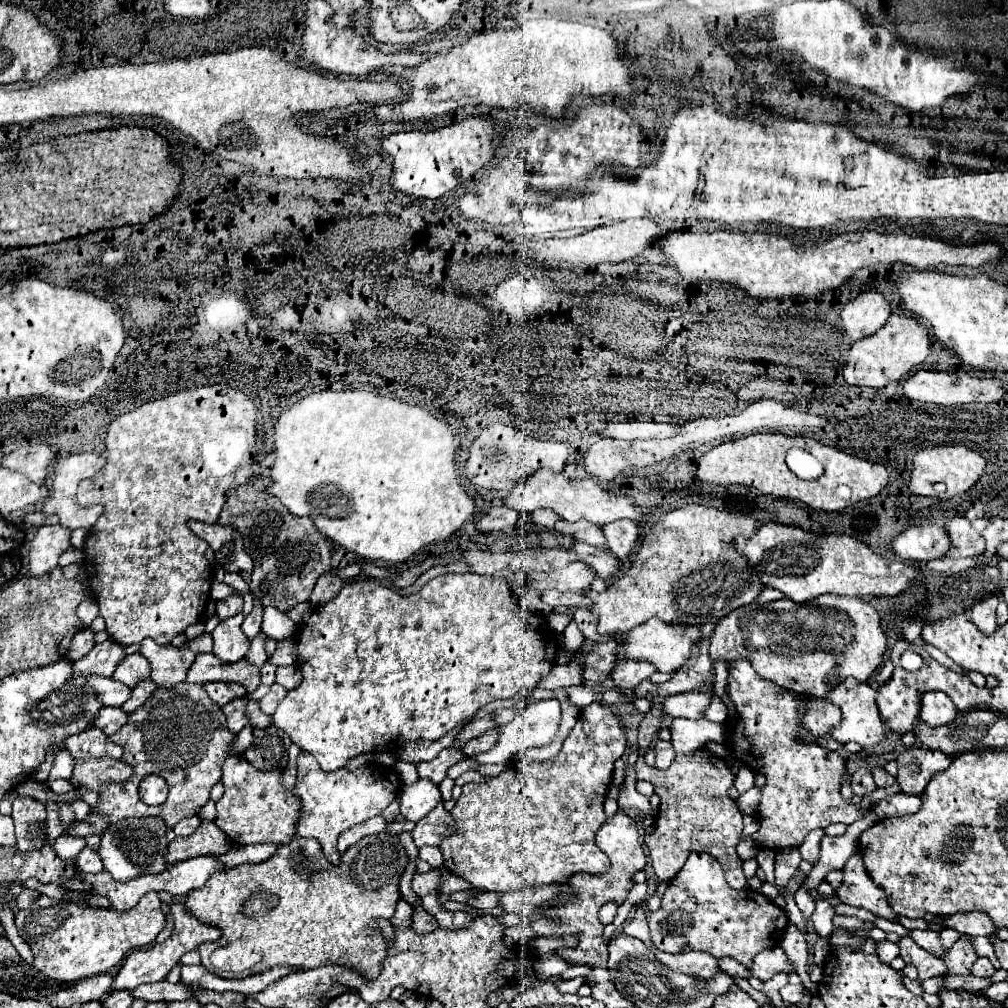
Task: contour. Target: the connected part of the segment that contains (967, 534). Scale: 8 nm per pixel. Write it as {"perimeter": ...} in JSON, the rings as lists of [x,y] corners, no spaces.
{"perimeter":[[[954,517],[948,521],[948,533],[952,539],[952,549],[948,557],[974,557],[984,553],[984,539],[972,529],[970,521],[964,517]]]}

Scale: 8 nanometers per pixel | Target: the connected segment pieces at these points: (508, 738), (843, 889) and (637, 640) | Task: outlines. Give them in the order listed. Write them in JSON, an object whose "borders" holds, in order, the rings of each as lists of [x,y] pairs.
{"borders":[[[[556,699],[530,703],[510,723],[500,727],[496,745],[490,751],[484,751],[484,753],[476,755],[476,761],[480,761],[480,763],[506,763],[510,757],[514,757],[514,755],[518,755],[518,753],[522,753],[530,747],[542,747],[542,745],[552,743],[552,739],[556,737],[560,715],[562,715],[562,711],[560,711],[560,703]]],[[[858,851],[844,865],[844,879],[842,879],[840,887],[836,889],[836,897],[846,905],[862,907],[862,909],[866,909],[878,917],[890,919],[890,921],[896,917],[896,913],[890,909],[890,905],[886,905],[886,897],[884,897],[882,889],[878,889],[870,881],[870,877],[866,877],[866,869],[862,865],[862,859],[858,857]]],[[[658,617],[634,627],[628,633],[626,643],[618,645],[618,653],[616,653],[616,661],[624,661],[624,659],[636,659],[636,661],[650,661],[652,665],[656,665],[658,671],[662,673],[674,673],[676,669],[680,669],[684,665],[684,661],[690,657],[690,647],[696,645],[702,639],[702,631],[698,625],[668,625],[664,621],[660,621]]]]}

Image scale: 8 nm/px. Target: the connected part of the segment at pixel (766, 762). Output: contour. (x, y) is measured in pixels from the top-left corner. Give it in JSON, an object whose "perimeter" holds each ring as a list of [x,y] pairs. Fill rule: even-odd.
{"perimeter":[[[738,659],[728,665],[728,679],[726,679],[726,695],[730,703],[736,709],[736,721],[732,723],[732,729],[726,733],[726,747],[732,751],[732,755],[742,761],[746,767],[752,769],[752,773],[762,773],[766,777],[766,785],[762,789],[762,801],[758,807],[758,819],[760,819],[760,831],[754,833],[756,847],[764,849],[784,849],[784,847],[800,847],[804,837],[812,829],[824,829],[830,823],[854,823],[856,819],[862,819],[866,813],[862,807],[852,805],[842,799],[840,795],[840,781],[845,773],[844,759],[830,751],[816,741],[802,741],[798,737],[798,729],[804,727],[810,731],[816,739],[830,737],[830,729],[842,721],[840,709],[830,703],[828,699],[818,697],[804,697],[802,693],[786,691],[778,685],[772,685],[770,681],[762,679],[750,665],[748,659]],[[798,703],[806,703],[806,713],[798,719]]]}

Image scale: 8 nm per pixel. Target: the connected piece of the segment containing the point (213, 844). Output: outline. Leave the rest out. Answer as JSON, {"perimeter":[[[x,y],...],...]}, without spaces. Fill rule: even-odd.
{"perimeter":[[[204,821],[192,835],[188,837],[176,837],[170,841],[166,851],[166,863],[174,865],[184,859],[192,859],[198,855],[224,855],[230,849],[230,839],[222,829],[218,829],[216,823]]]}

